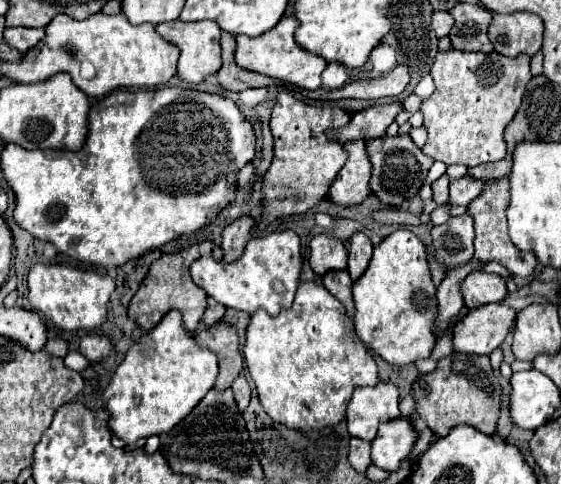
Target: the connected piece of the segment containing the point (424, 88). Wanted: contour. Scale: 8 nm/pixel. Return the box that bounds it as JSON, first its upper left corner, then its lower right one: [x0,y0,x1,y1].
[415,75,433,99]

